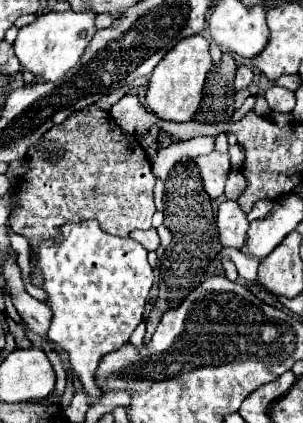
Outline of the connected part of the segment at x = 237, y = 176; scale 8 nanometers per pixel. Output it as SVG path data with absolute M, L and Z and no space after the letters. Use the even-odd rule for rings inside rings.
M232 170L230 176L228 176L228 184L226 184L224 196L230 198L230 200L238 200L238 196L240 196L240 192L244 192L244 188L246 188L244 174L240 170Z

